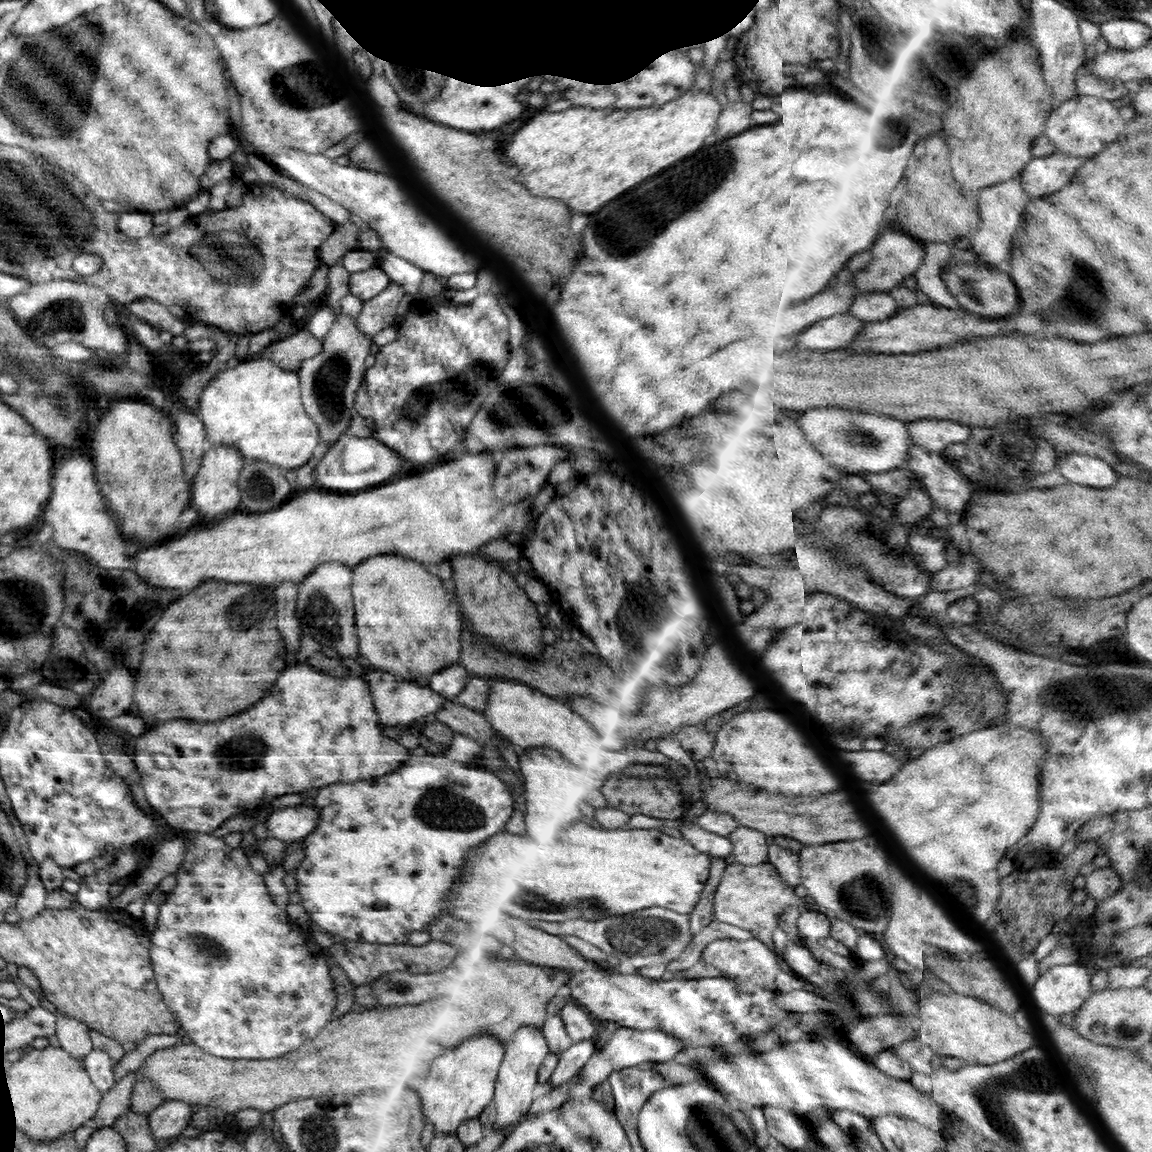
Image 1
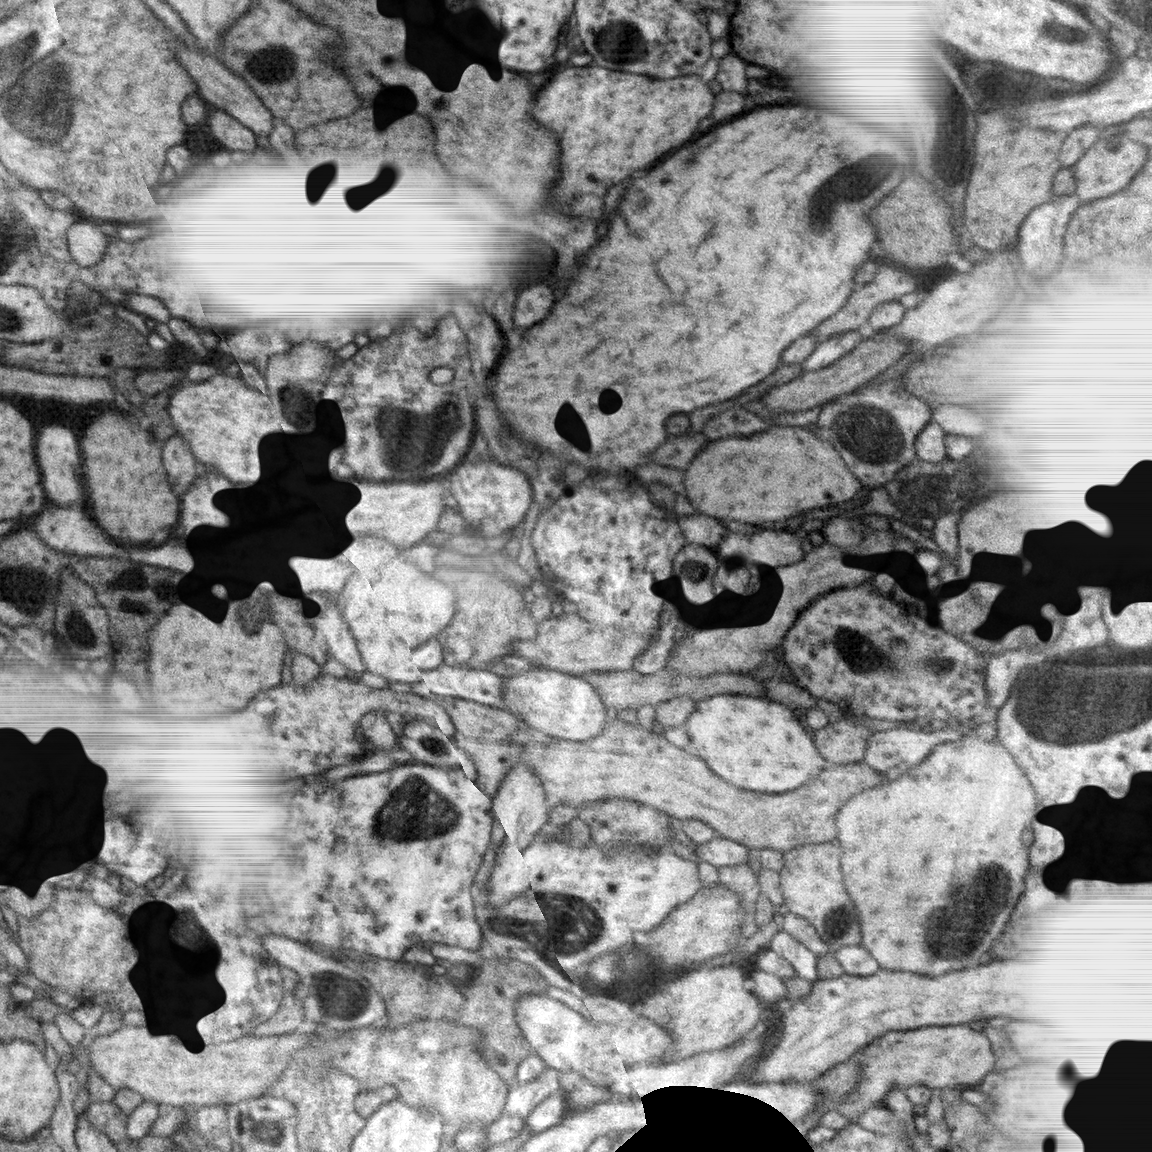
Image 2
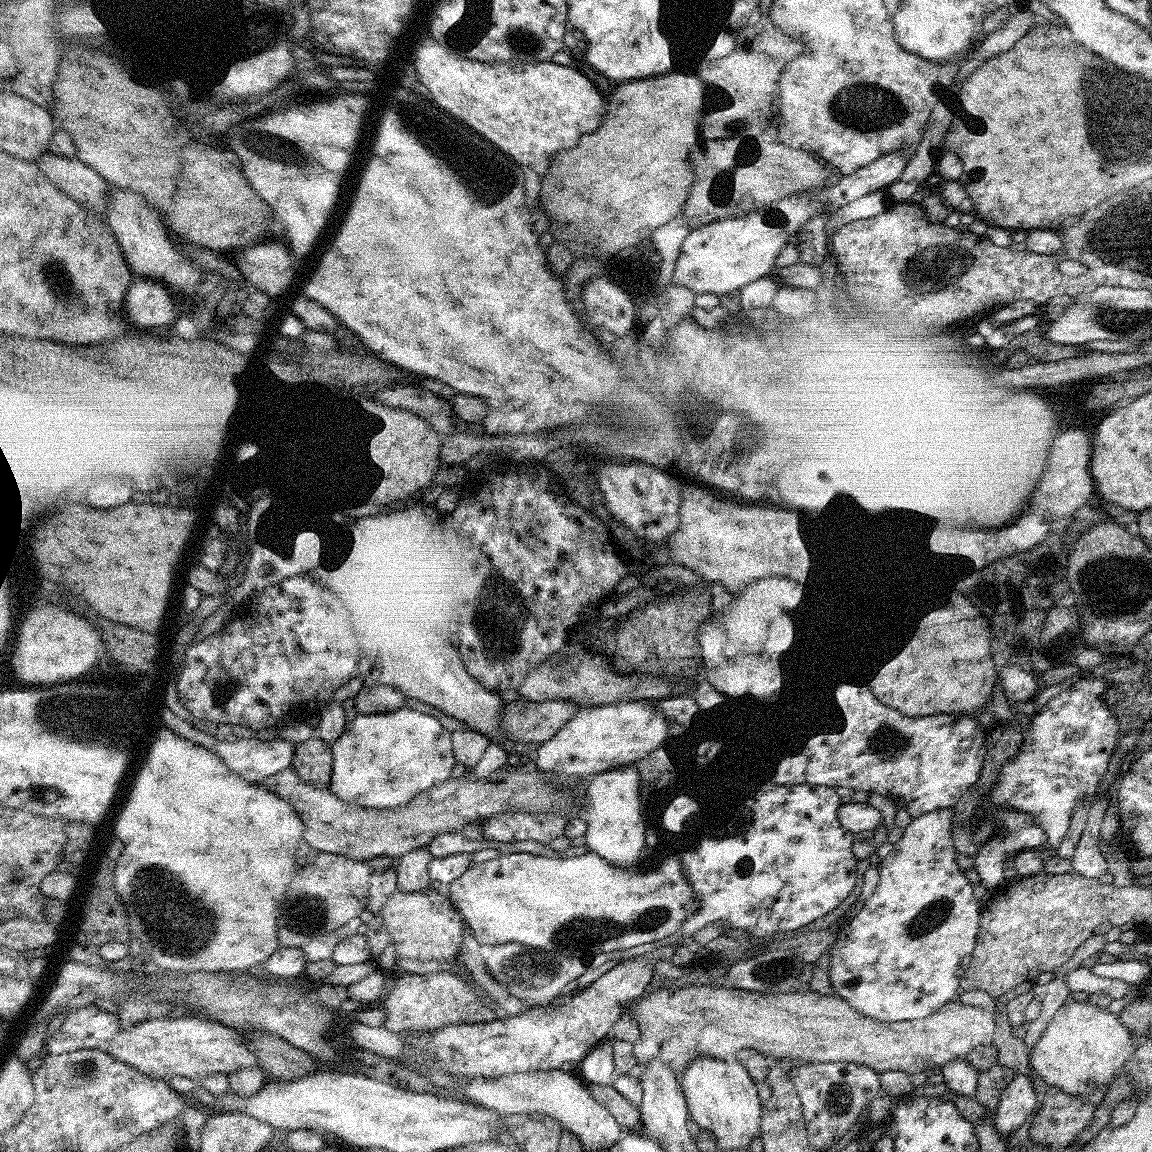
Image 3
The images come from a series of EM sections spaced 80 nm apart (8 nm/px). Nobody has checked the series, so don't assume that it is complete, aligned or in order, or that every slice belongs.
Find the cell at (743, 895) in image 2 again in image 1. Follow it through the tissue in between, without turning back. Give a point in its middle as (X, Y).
(750, 850)

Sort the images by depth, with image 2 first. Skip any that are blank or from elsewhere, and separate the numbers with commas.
2, 3, 1

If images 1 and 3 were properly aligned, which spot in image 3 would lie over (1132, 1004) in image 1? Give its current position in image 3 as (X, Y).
(3, 991)

